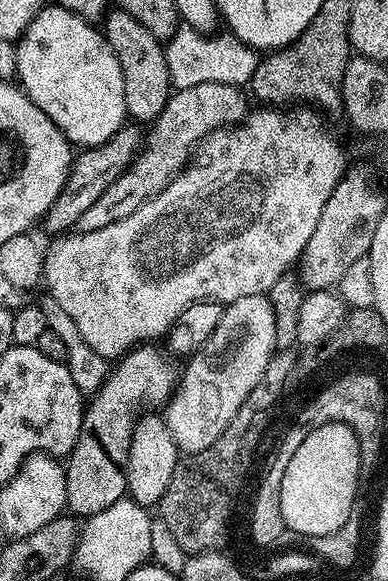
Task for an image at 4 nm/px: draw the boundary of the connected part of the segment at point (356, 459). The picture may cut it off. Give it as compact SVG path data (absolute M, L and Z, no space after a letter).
M328 422L317 426L304 442L301 451L292 456L292 466L286 467L284 480L284 513L282 520L293 535L305 534L309 540L328 538L339 534L340 529L353 517L352 505L356 502L356 489L360 486L360 445L356 433L345 422Z

